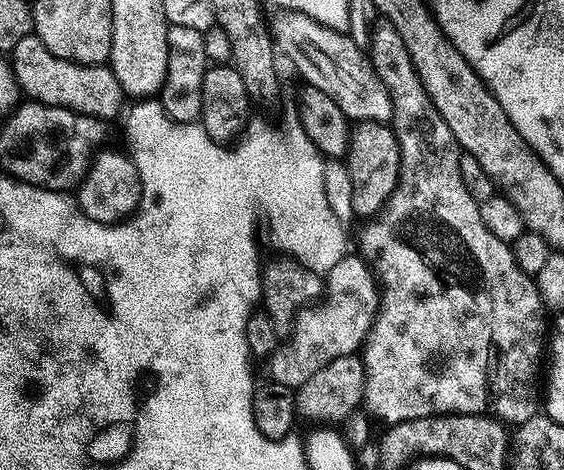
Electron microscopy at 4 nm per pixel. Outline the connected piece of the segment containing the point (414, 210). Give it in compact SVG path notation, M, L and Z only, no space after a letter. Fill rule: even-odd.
M378 19L374 23L371 34L370 47L367 56L373 62L373 70L379 75L379 79L387 87L393 104L393 119L391 128L399 143L399 155L401 166L399 167L399 179L395 191L387 199L380 213L372 219L366 220L361 229L360 256L369 262L380 289L379 308L377 318L363 342L363 348L359 356L365 368L365 396L363 398L364 412L370 418L385 421L386 426L397 425L400 421L410 421L420 417L435 417L438 413L480 413L490 417L496 417L498 421L509 427L522 425L527 419L538 416L539 413L539 381L537 376L543 373L543 346L547 341L547 317L543 312L541 296L537 290L534 278L529 277L515 263L515 255L510 242L495 239L491 231L487 231L487 223L483 223L483 215L479 202L463 187L463 175L459 175L459 159L462 155L462 147L451 135L451 127L443 123L443 115L435 111L435 103L427 95L423 83L415 69L415 63L411 63L411 55L407 55L407 46L403 44L403 38L399 31L391 27L391 23L384 19Z

